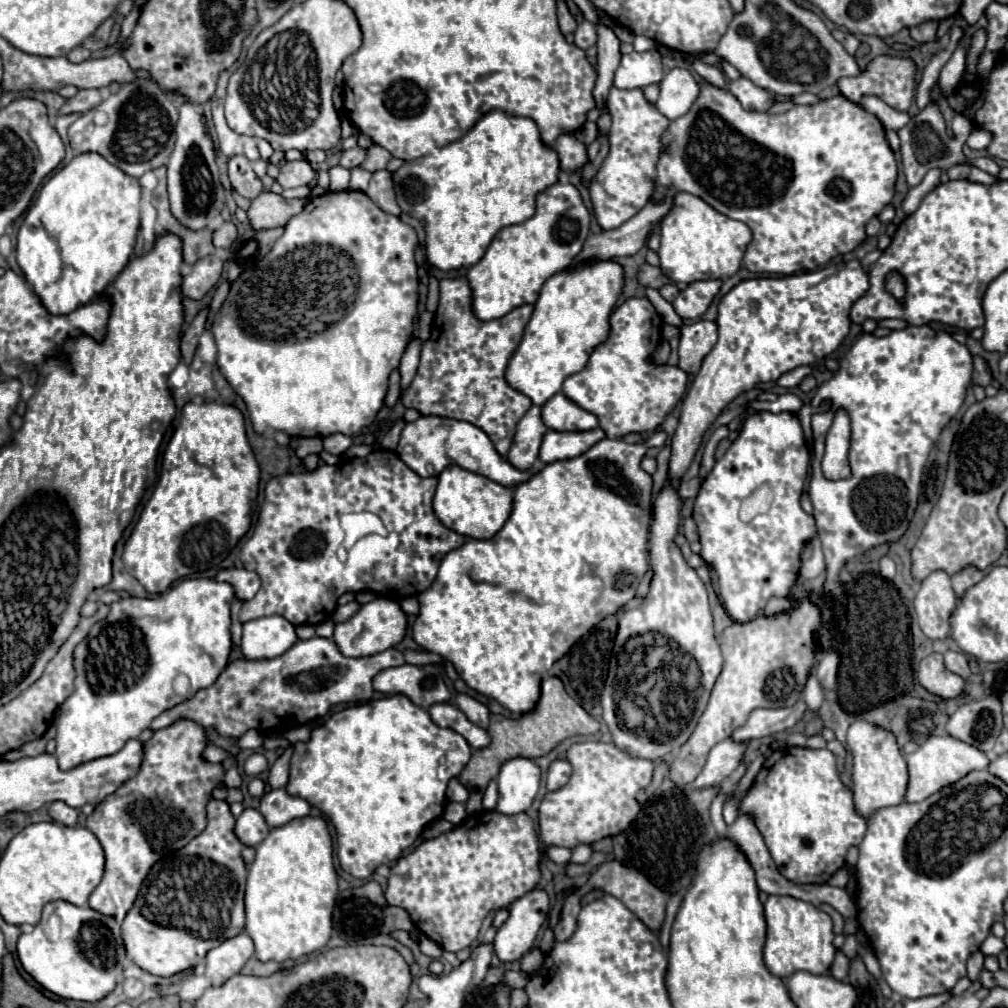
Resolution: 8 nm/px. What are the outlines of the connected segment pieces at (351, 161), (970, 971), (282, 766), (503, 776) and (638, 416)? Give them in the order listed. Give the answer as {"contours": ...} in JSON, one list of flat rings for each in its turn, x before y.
{"contours":[[[353,147,353,149,347,149,341,153,341,159,339,159,339,165,341,167,347,167,347,169,355,169,359,167,359,163,365,159,365,149,361,147]],[[977,951,977,953,973,953,971,957,969,957,969,961,967,961,967,977,971,979,971,981,975,981,977,977,979,977,979,971,983,969,983,953,981,951]],[[291,747,285,749,285,753,269,769,269,787,271,789,279,789,279,787,285,787,287,785,287,777,289,777,289,755,291,755]],[[531,759,507,761,497,777,499,799,493,811,503,815,517,815,531,807,541,781,541,769]],[[631,297,609,317,609,337,599,343,583,371,563,383,563,395,599,419,599,427,609,439,619,439,631,431,655,431,667,413,673,411,687,387,687,373,679,367,651,365,647,357,661,343,661,315,647,297]]]}

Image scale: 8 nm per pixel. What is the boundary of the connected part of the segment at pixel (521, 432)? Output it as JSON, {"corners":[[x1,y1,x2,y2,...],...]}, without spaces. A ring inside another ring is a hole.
{"corners":[[533,405,525,413,525,417,517,423,515,439,507,453,507,461,511,465,515,465,517,469,523,469,523,471,531,469,537,461,541,439,543,439,545,431,547,431,547,427,541,421,541,407]]}

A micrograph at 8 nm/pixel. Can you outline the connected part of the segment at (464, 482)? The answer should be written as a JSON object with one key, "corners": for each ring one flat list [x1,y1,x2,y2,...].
{"corners":[[449,465,439,475,439,485,433,497,433,511,449,529,473,537,473,539,491,539,507,521,513,505,513,491,489,479,483,479,477,473,471,473,463,467]]}

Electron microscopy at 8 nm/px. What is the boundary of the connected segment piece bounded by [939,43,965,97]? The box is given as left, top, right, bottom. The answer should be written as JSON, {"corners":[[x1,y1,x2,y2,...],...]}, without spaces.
{"corners":[[963,43,957,45,953,57,947,61,947,65,941,69,941,77,939,77,939,85,941,85,941,91,945,91,943,95,947,97,955,87,957,83,961,81,963,77,963,69,965,69,965,49,963,49]]}

